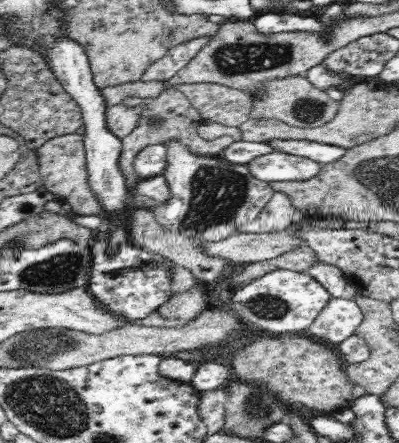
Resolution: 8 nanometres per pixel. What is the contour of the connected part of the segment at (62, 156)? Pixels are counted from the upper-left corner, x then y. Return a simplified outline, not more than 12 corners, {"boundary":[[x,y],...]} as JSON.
{"boundary":[[84,136],[39,148],[44,187],[78,215],[104,212],[88,183]]}

